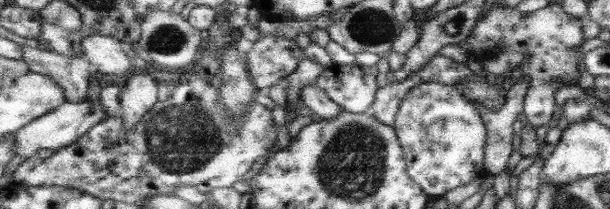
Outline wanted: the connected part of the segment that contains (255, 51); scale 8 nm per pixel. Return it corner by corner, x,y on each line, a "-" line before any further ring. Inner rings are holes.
262,35
246,54
248,70
255,80
253,84
261,93
288,79
305,58
306,53
296,38
291,40
271,35

